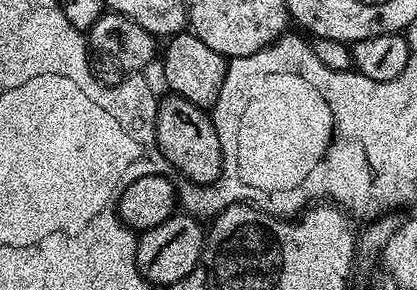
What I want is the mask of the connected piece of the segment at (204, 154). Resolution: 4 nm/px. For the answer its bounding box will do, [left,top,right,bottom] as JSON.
[156,95,222,185]

